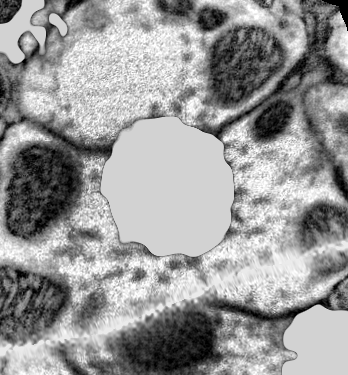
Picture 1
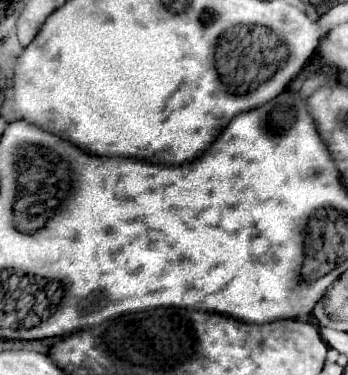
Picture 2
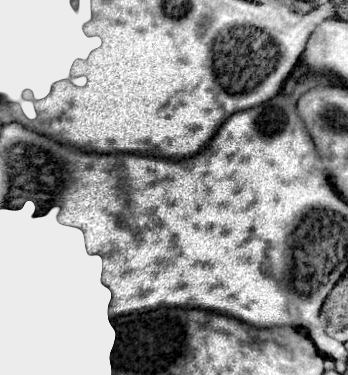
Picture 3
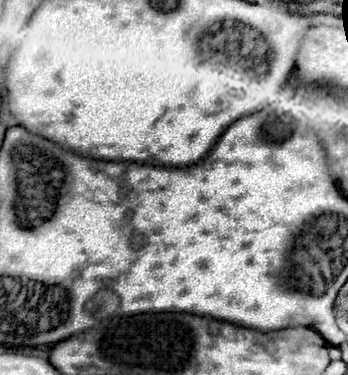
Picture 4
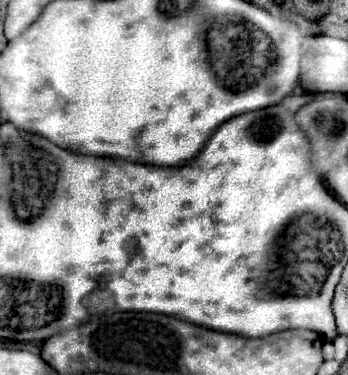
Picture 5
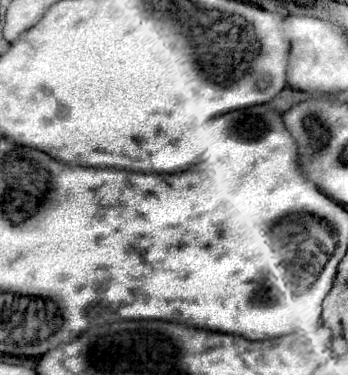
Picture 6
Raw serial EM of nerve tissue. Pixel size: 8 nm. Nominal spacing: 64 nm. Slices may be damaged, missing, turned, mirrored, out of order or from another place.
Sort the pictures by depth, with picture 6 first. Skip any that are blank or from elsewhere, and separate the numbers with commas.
6, 5, 4, 3, 2, 1

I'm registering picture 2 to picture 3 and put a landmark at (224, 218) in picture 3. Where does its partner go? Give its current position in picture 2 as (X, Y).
(224, 219)

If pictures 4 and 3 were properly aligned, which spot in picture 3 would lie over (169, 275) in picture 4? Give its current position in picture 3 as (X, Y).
(162, 272)

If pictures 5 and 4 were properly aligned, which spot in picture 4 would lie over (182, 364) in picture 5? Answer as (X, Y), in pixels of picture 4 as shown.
(191, 361)

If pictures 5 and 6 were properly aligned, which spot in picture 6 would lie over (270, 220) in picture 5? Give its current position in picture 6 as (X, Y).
(268, 212)

